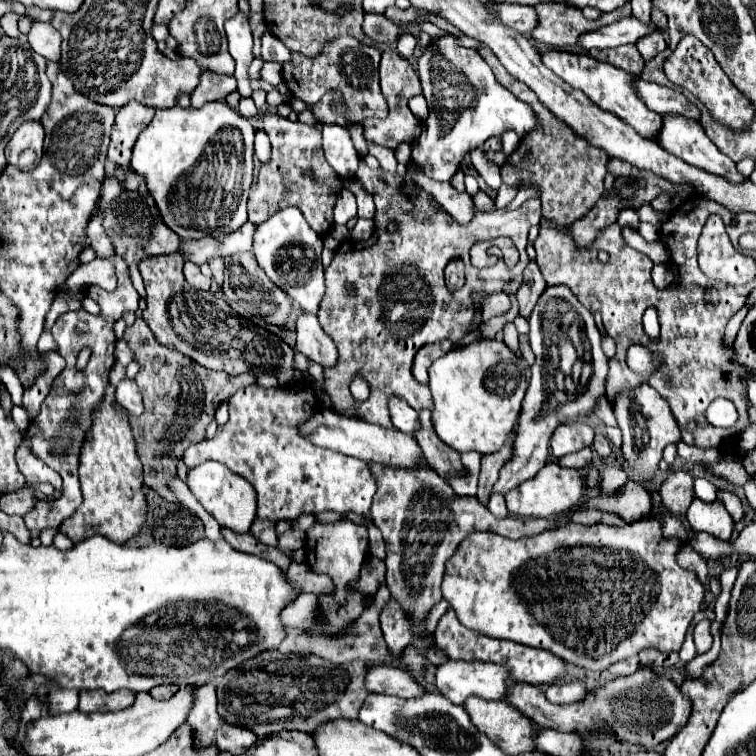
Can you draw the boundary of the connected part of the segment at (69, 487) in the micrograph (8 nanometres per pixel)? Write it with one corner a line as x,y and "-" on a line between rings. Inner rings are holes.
96,213
90,223
88,223
88,239
86,245
92,247
96,251
98,257
108,257
114,261
114,267
118,269
118,287
116,291
108,293
108,291
98,291
98,305
102,307
102,313
98,317
86,313
86,311
76,311
76,313
66,313
64,317
60,317
54,327
52,327
52,335
60,347
60,355
66,359
66,369
62,371
62,375
54,381
54,387
50,391
50,395
46,397
46,401
42,403
42,411
36,417
36,421
32,423
32,451
38,459
42,459
48,467
52,467
54,471
60,473
62,477
62,495
56,499
54,505
40,501
34,505
34,509
30,513
24,515
26,527
30,531
42,531
48,527
58,529
60,523
64,519
68,519
70,515
76,513
76,509
82,503
82,493
80,493
80,483
78,483
78,457
80,457
80,445
84,441
84,433
88,433
88,429
92,427
92,409
96,409
96,405
100,403
100,397
104,393
104,387
108,385
108,373
114,367
116,359
114,359
114,343
116,343
116,335
112,331
112,323
118,321
122,317
122,313
126,311
136,311
138,309
138,293
130,281
130,271
128,265
122,257
116,255
116,249
106,233
106,229
102,227
102,217
100,213
-
82,347
92,347
92,357
90,363
86,367
84,373
76,373
76,355
-
70,409
74,409
76,421
70,423

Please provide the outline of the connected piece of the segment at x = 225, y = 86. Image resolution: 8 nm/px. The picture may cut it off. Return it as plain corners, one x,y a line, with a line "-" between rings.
208,71
204,77
200,77
200,85
190,93
190,99
194,107
200,107
208,101
220,101
232,91
236,91
236,79
232,75
218,75

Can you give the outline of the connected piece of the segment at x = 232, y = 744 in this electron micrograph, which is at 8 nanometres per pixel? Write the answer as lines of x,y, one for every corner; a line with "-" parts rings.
212,683
194,689
194,705
188,713
188,723
196,733
198,745
216,743
220,751
230,751
232,755
246,753
258,741
248,729
220,723
216,713
216,689

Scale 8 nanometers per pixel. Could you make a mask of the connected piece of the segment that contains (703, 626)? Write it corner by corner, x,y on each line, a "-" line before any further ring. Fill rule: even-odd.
700,621
694,629
694,641
696,641
696,649
698,653
706,653
712,645
712,635
710,635
710,621

